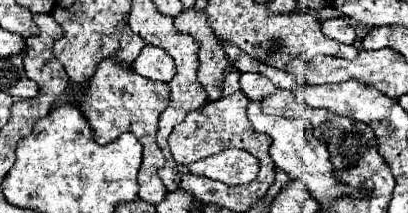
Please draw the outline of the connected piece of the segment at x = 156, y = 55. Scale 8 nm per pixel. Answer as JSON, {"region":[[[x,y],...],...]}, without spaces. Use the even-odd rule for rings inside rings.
{"region":[[[146,45],[140,51],[140,55],[134,61],[134,69],[136,73],[146,75],[152,81],[164,81],[164,83],[168,83],[176,73],[174,61],[170,59],[170,55],[164,49],[158,49],[152,45]]]}

